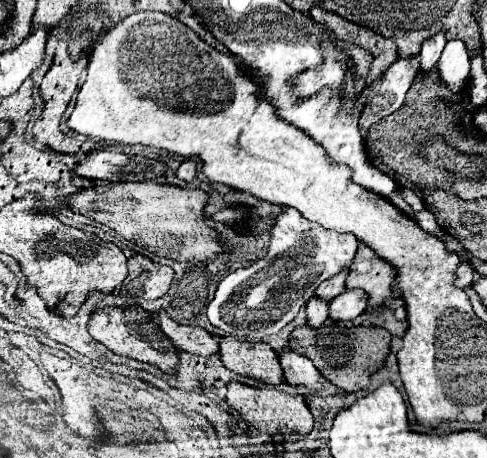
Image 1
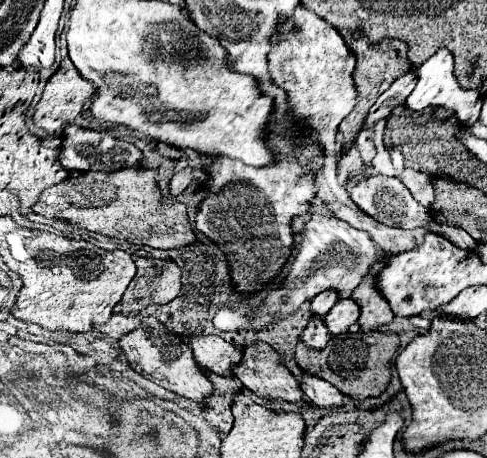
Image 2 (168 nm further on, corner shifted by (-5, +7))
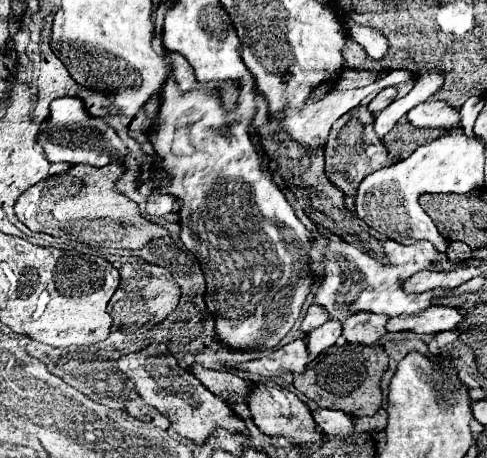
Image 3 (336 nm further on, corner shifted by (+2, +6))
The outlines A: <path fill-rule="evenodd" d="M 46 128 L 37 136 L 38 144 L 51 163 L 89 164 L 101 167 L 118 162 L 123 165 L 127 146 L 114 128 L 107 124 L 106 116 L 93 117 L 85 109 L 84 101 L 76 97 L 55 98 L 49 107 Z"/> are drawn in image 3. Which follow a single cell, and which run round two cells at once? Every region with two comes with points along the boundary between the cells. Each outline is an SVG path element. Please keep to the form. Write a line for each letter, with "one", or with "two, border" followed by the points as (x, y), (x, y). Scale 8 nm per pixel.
A: one

